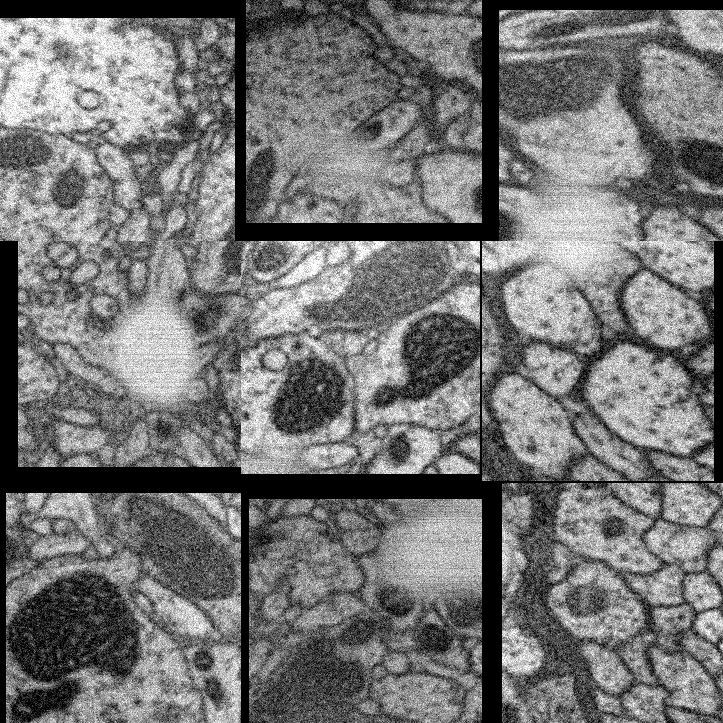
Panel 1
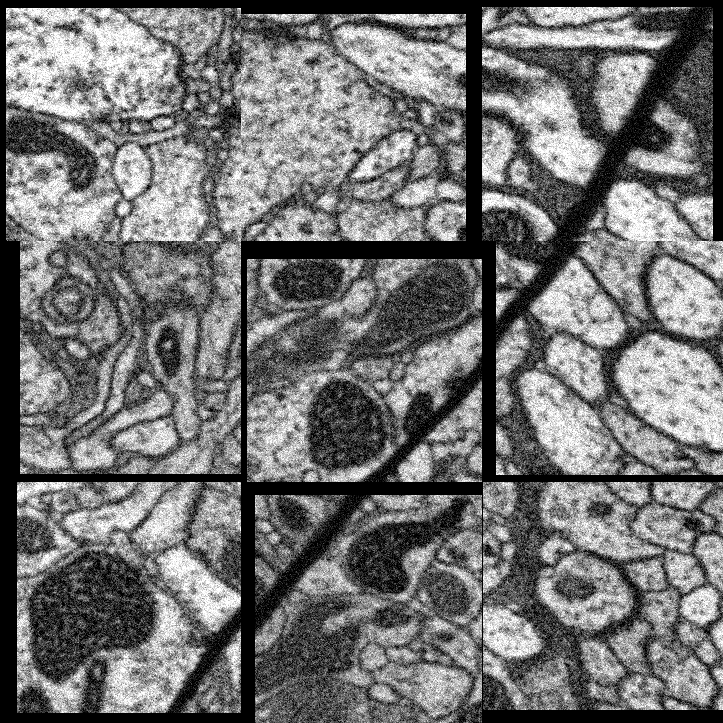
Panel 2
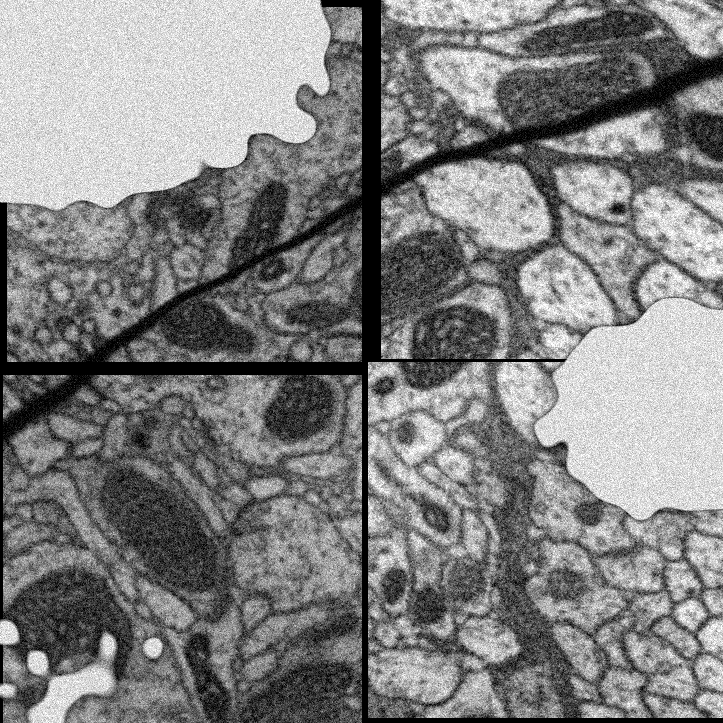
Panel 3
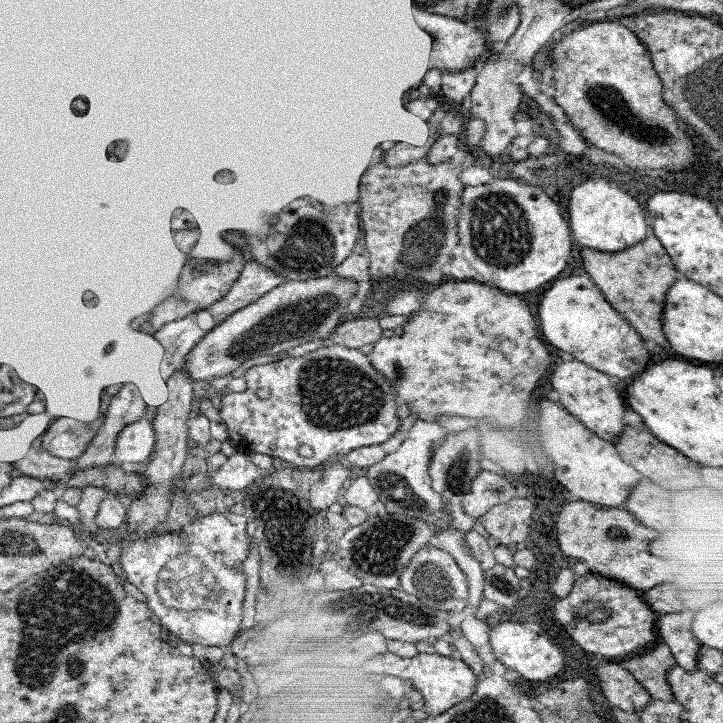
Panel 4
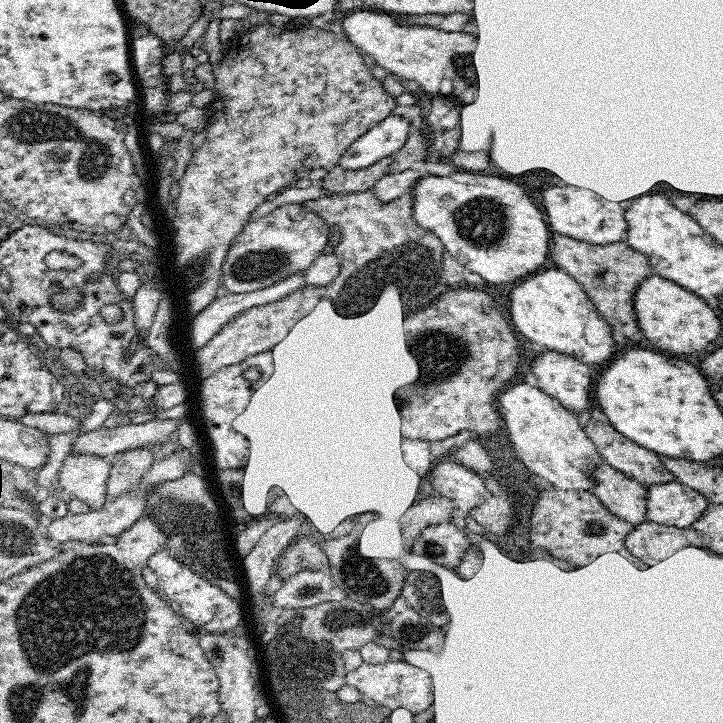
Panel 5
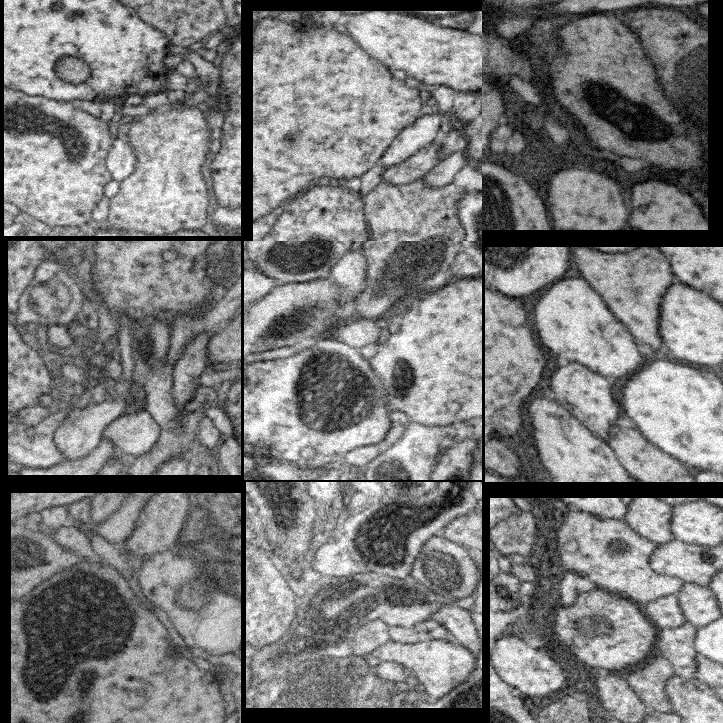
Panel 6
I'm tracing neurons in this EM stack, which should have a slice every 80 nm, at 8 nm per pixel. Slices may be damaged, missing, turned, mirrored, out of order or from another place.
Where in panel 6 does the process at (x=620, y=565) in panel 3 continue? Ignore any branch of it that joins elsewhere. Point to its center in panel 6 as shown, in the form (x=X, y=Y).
(x=666, y=613)

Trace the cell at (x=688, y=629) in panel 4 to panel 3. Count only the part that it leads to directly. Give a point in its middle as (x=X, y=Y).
(x=649, y=609)

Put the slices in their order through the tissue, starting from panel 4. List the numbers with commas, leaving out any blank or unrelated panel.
4, 6, 2, 5, 1, 3

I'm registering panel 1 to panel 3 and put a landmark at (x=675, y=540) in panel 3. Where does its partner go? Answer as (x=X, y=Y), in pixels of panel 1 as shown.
(x=691, y=552)

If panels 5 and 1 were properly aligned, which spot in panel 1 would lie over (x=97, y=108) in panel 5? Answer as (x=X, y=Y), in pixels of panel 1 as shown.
(x=72, y=129)

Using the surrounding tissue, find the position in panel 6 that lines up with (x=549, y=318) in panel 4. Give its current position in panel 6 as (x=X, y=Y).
(x=552, y=324)

